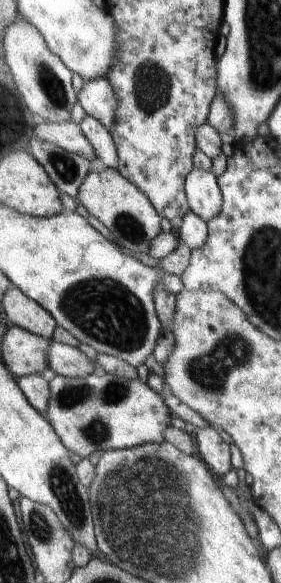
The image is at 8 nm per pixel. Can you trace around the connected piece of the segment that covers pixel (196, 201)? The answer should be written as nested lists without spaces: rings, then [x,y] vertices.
[[[193,167],[184,181],[189,211],[208,223],[222,209],[222,194],[217,177],[211,171]]]

